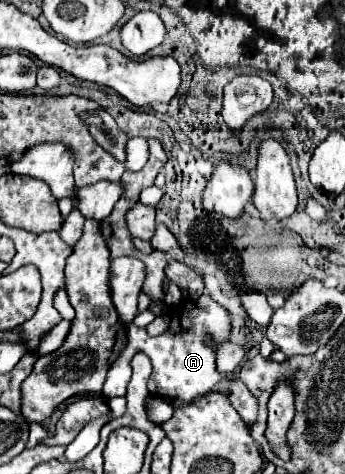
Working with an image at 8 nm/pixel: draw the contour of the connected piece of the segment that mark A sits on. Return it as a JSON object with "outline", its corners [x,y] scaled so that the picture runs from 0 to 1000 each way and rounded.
{"outline":[[[574,627],[562,635],[533,635],[528,643],[504,648],[493,660],[493,694],[475,698],[470,707],[435,711],[417,694],[400,694],[388,681],[371,686],[371,724],[359,741],[342,749],[342,757],[325,766],[307,802],[296,833],[307,842],[325,838],[354,838],[365,833],[365,812],[374,808],[374,766],[377,757],[412,741],[417,749],[438,753],[443,774],[429,821],[441,833],[475,838],[475,842],[510,842],[528,850],[557,850],[574,838],[591,838],[620,825],[620,812],[638,804],[661,804],[667,812],[667,850],[690,867],[690,876],[707,884],[713,901],[730,905],[730,892],[742,888],[748,876],[748,850],[742,838],[696,808],[696,795],[678,787],[638,787],[626,774],[626,736],[614,728],[597,728],[597,711],[609,707],[620,728],[643,728],[667,719],[672,703],[672,681],[667,681],[667,660],[655,648],[632,643],[626,635],[609,635],[603,627]]]}

